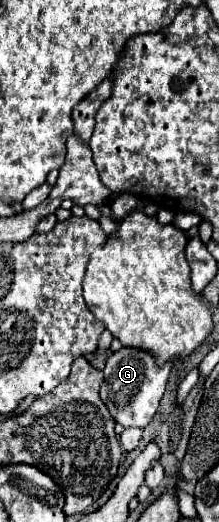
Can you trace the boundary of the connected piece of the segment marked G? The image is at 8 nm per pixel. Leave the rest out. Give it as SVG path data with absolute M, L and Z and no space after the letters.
M122 347L118 353L112 353L104 367L104 383L100 387L100 399L108 407L114 421L120 423L122 427L146 427L160 405L170 369L172 363L158 367L154 357L140 349Z

